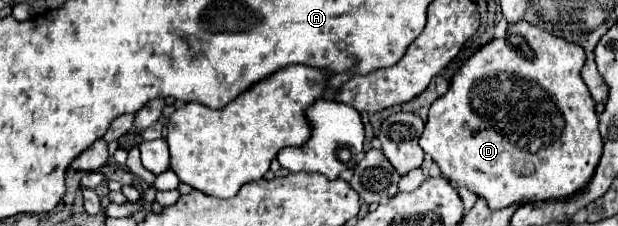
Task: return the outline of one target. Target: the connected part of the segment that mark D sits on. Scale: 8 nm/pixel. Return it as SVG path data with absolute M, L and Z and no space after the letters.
M520 20L516 24L508 26L506 36L502 38L494 38L488 44L484 44L482 48L478 48L462 66L460 70L452 76L450 80L450 88L444 96L440 96L438 100L434 100L434 104L430 106L428 112L428 120L424 126L424 132L420 136L420 146L426 154L432 156L432 160L440 166L442 176L446 176L454 186L460 188L468 188L470 192L474 192L476 196L486 198L488 206L492 210L500 210L504 206L510 206L514 202L542 202L542 200L560 200L560 198L568 198L574 192L578 192L584 184L588 184L588 180L592 178L592 172L602 156L602 138L598 130L598 116L594 110L594 100L580 76L580 70L586 62L586 54L582 50L582 46L574 44L574 42L566 42L564 38L558 38L534 24L528 24L526 20Z

